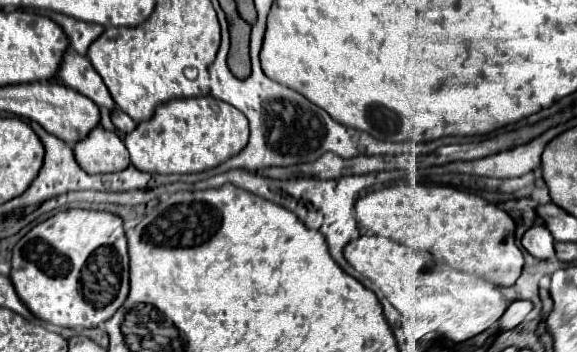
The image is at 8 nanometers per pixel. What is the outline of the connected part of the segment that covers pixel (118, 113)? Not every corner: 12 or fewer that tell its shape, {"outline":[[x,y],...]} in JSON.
{"outline":[[113,109],[111,119],[121,133],[137,127],[121,109]]}

